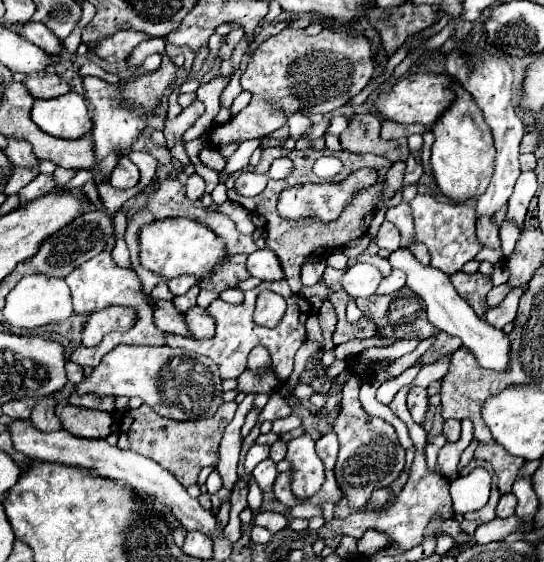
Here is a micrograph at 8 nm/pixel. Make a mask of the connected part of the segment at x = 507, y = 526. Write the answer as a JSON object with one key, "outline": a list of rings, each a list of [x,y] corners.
{"outline":[[[512,514],[510,518],[496,518],[484,526],[478,526],[474,532],[474,540],[478,544],[488,544],[488,542],[498,542],[504,540],[508,534],[520,530],[520,518],[516,518],[516,514]]]}

